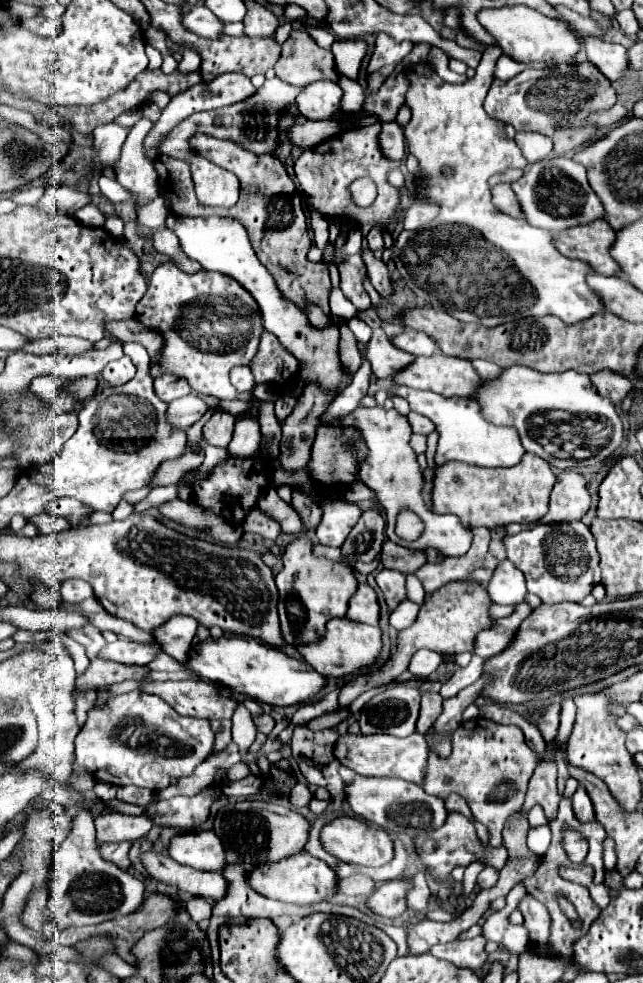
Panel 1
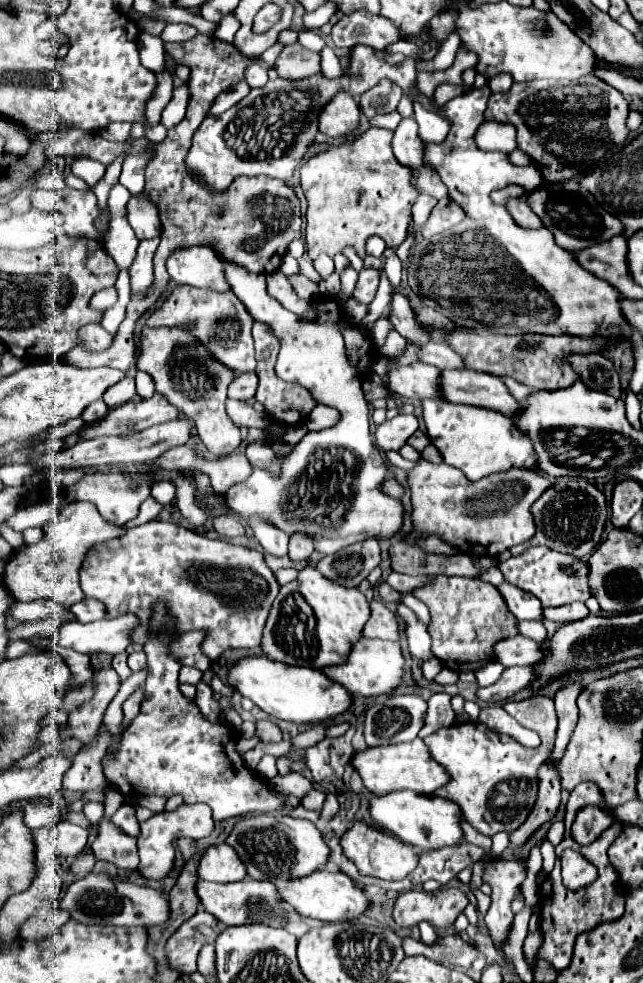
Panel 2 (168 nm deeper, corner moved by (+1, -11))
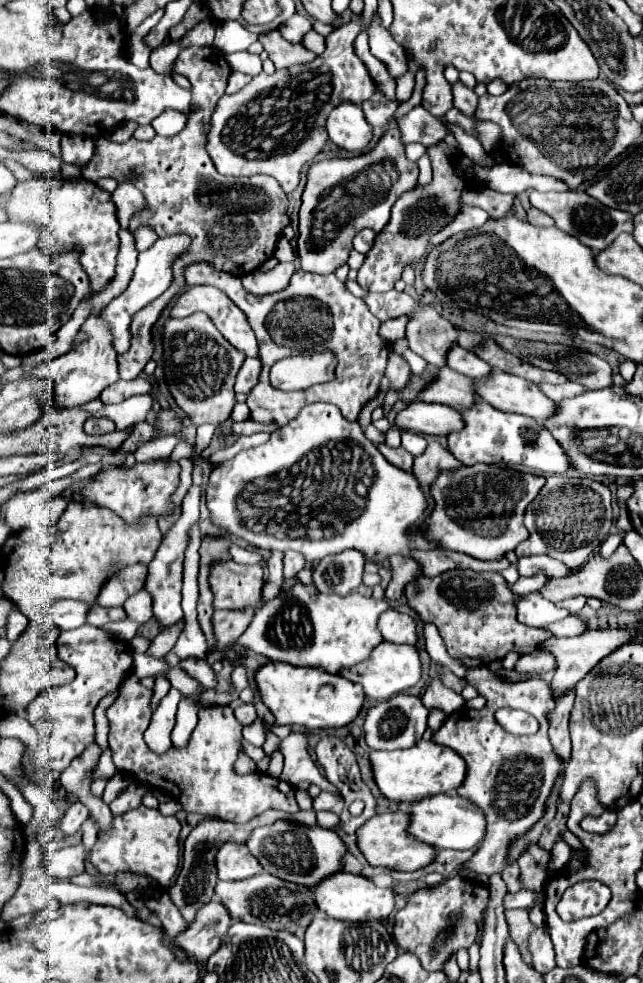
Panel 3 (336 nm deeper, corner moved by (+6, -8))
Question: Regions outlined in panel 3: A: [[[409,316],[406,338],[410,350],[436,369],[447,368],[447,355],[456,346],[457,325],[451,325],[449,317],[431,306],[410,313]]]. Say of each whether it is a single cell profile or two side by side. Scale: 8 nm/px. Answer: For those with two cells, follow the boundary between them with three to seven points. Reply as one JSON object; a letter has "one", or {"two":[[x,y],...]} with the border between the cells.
{"A":"one"}

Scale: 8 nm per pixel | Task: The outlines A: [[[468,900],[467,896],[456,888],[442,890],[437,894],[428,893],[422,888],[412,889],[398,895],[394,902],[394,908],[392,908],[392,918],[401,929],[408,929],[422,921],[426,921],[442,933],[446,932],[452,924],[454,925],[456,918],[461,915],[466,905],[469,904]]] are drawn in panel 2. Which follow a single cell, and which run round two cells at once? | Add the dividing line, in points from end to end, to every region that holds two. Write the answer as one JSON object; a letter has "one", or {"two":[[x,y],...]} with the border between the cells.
{"A":"one"}

